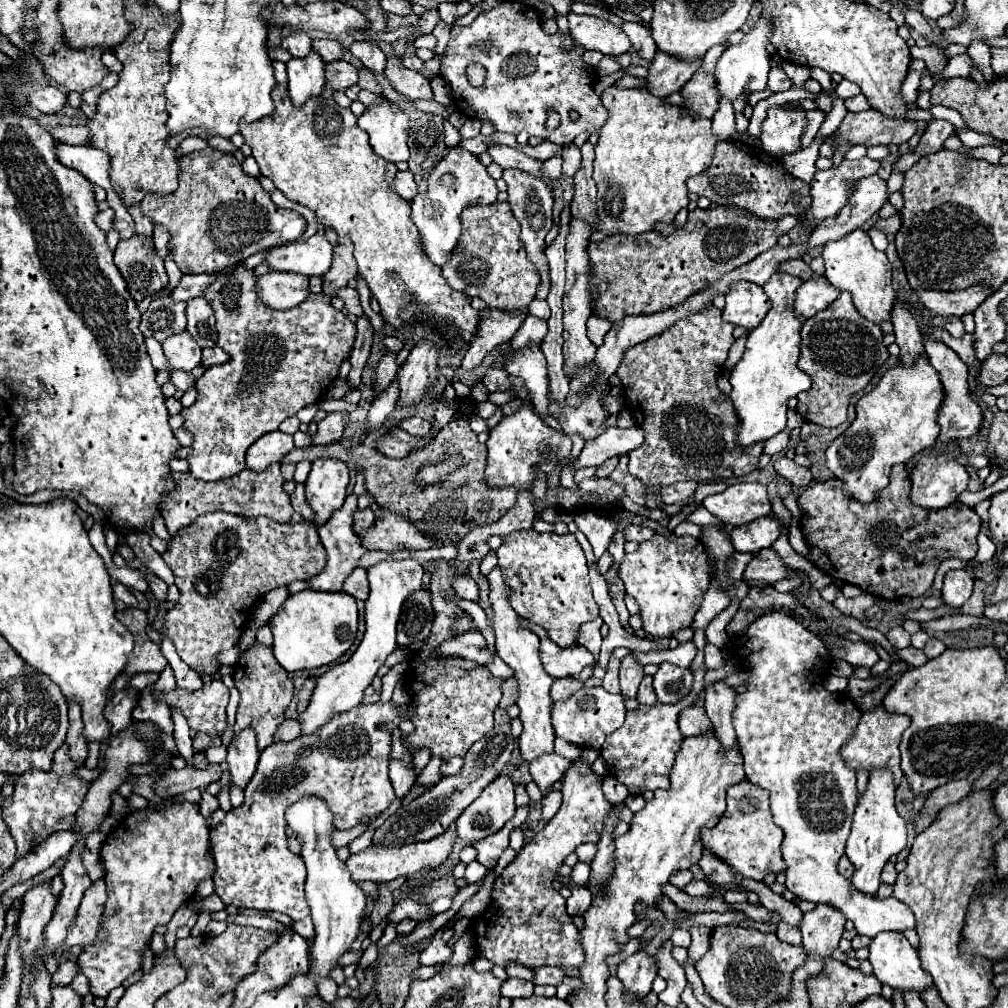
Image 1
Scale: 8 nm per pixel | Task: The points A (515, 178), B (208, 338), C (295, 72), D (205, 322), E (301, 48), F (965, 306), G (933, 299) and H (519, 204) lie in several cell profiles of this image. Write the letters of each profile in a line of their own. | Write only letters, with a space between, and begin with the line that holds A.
A H
B D
C
E
F G

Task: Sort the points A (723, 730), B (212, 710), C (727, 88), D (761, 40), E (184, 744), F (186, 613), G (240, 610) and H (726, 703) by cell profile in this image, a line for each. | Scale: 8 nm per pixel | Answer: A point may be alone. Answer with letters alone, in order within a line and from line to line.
A H
B
C D
E
F G

